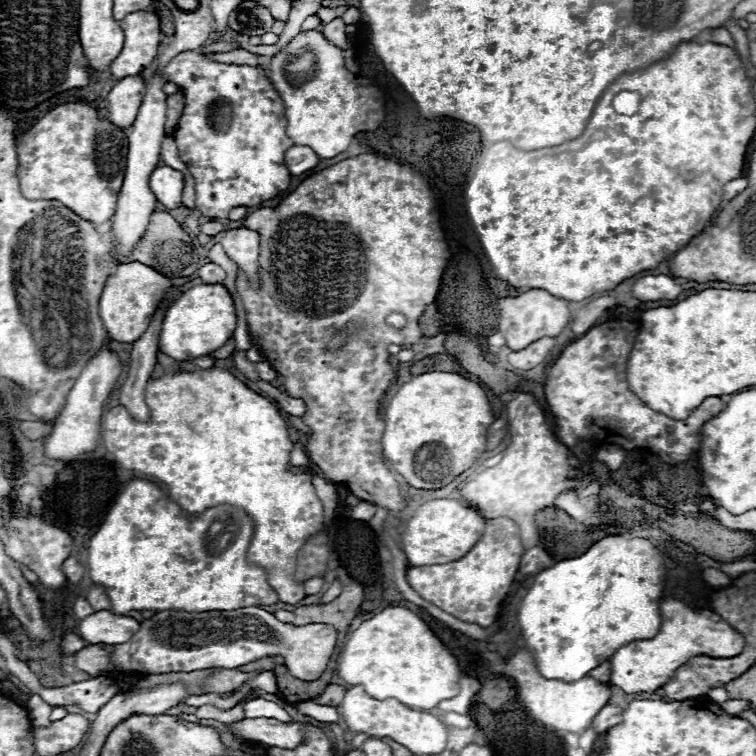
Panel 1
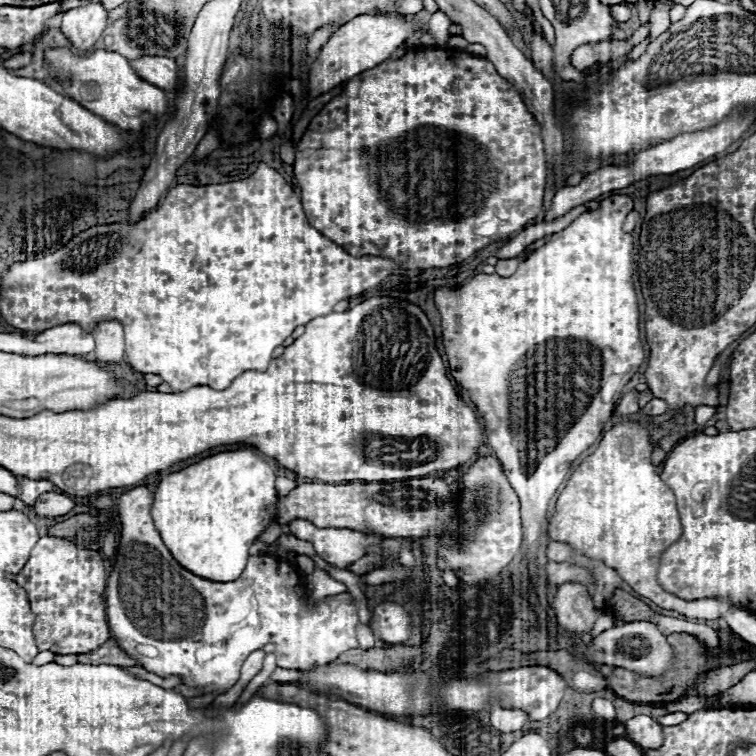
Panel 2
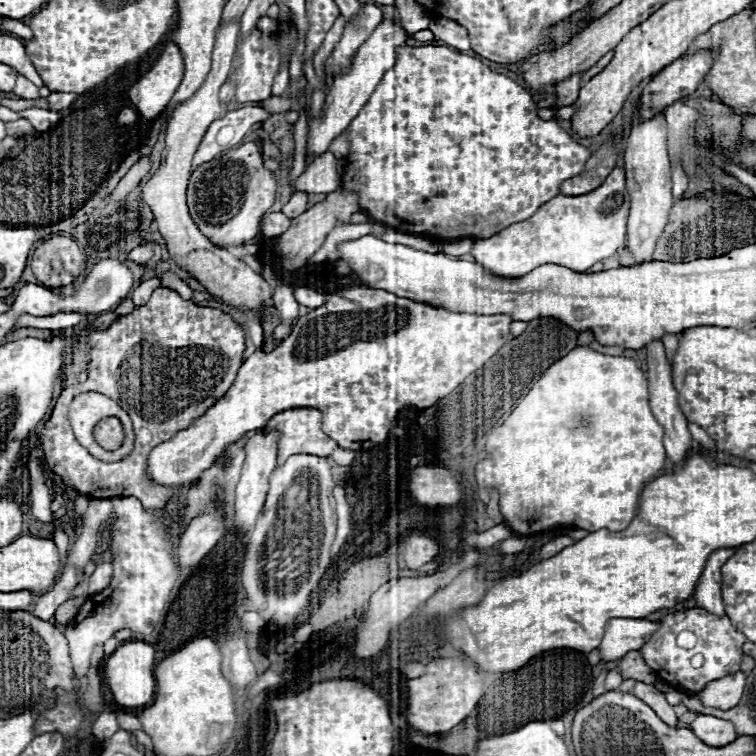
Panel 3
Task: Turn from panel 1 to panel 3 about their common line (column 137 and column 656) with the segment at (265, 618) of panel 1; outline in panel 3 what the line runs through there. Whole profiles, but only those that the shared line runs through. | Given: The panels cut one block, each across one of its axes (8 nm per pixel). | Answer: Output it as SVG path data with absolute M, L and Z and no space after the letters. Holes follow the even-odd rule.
M690 608L684 612L674 612L668 616L664 626L658 628L658 632L650 638L646 646L640 648L646 664L668 684L698 692L706 682L730 676L740 670L740 660L742 660L742 644L746 642L744 634L738 632L728 616L714 616L706 612L704 608ZM680 636L694 636L694 644L682 644Z

